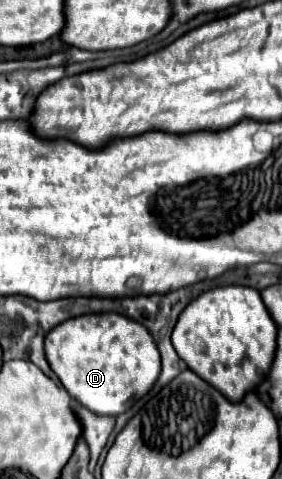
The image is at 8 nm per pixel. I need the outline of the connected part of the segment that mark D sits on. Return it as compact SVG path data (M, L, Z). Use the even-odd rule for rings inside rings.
M117 312L71 318L45 338L51 370L67 392L85 408L103 416L119 416L143 398L161 374L161 354L145 326Z

